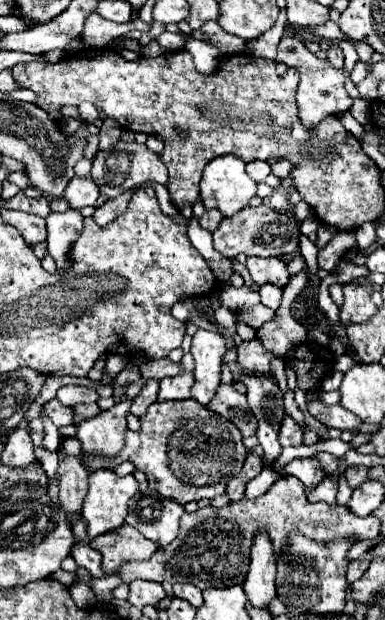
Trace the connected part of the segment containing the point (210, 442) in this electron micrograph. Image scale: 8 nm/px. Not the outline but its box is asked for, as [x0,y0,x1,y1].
[129,399,247,505]

